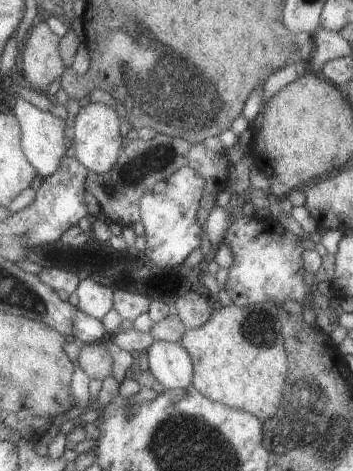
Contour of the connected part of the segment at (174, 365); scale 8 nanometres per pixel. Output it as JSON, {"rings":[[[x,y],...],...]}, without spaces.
{"rings":[[[153,341],[146,358],[148,371],[165,389],[185,389],[192,383],[192,361],[179,341]]]}

